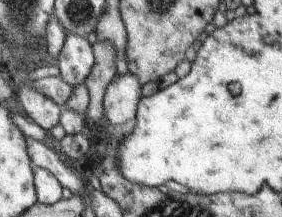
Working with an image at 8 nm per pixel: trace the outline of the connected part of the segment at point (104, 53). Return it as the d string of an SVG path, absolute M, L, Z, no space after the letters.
M108 41L93 43L94 65L86 77L86 91L89 95L86 117L93 123L98 124L102 118L102 98L108 83L112 81L116 69L114 59L116 51Z

